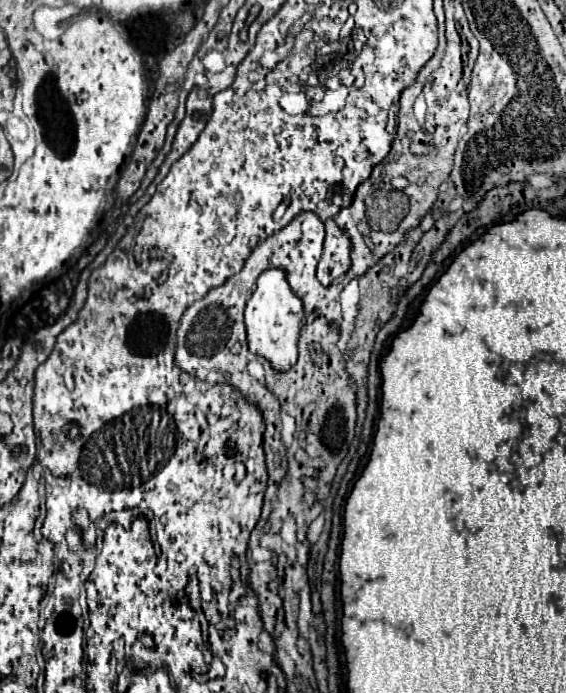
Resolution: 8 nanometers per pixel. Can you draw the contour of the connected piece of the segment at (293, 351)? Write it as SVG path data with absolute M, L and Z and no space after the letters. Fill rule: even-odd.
M265 269L259 279L251 299L245 305L245 327L247 327L247 345L253 355L259 355L271 363L279 373L291 369L297 363L297 339L303 325L303 303L293 293L287 281L285 269Z

